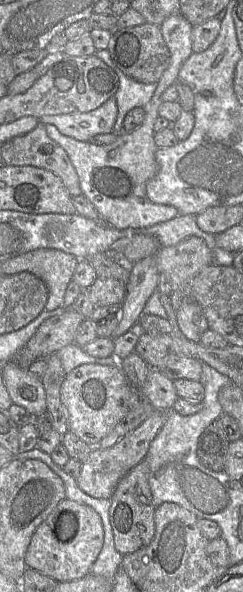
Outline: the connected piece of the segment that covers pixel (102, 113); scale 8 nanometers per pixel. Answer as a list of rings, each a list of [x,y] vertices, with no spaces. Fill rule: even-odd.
[[[112,96],[101,106],[89,112],[46,115],[38,120],[44,125],[54,125],[65,136],[82,142],[92,142],[96,135],[113,132],[117,115],[117,101]]]

